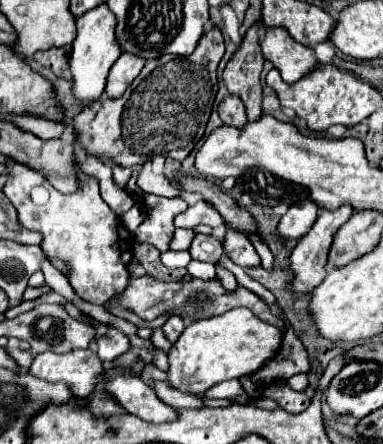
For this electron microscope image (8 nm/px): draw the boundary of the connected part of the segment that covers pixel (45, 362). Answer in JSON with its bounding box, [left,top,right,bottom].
[30,349,106,397]

